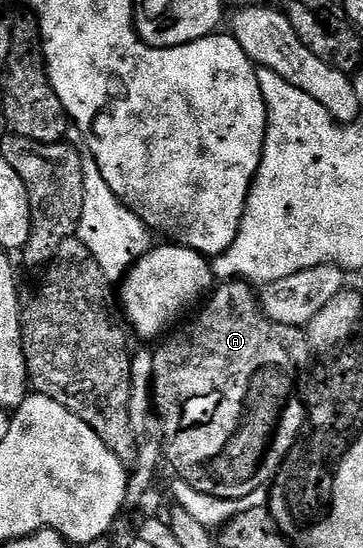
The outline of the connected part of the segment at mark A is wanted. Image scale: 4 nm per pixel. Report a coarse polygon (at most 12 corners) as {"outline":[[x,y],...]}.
{"outline":[[221,282],[153,350],[163,458],[251,496],[306,429],[313,348]]}

